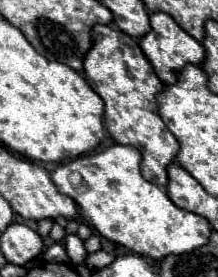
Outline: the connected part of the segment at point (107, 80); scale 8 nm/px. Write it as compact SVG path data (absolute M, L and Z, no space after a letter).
M114 23L94 25L90 35L92 47L84 55L84 79L106 105L104 127L116 143L136 147L142 153L140 171L144 179L158 187L164 187L168 183L166 167L174 161L180 149L178 139L168 131L158 115L156 93L164 87L164 83L152 71L152 65L144 57L136 37L126 35Z

